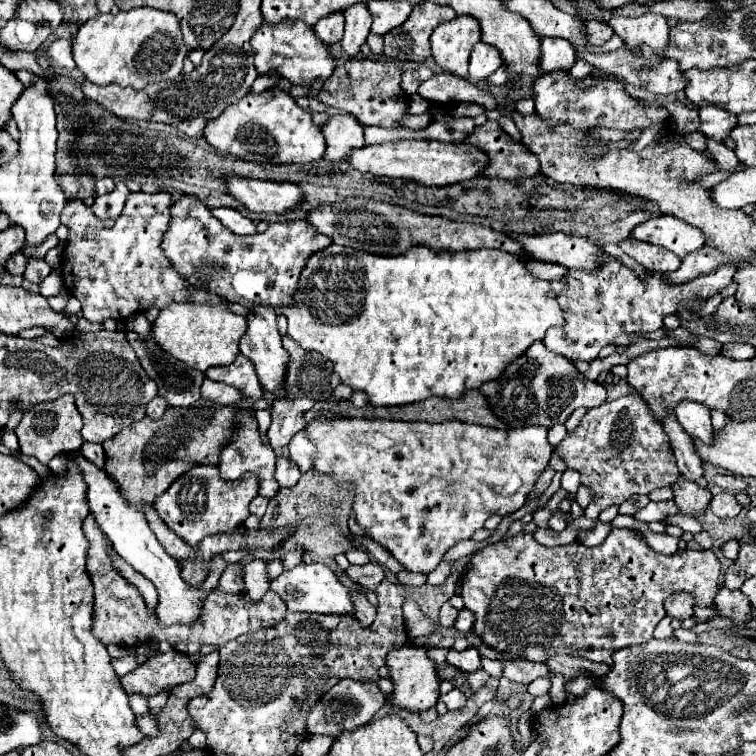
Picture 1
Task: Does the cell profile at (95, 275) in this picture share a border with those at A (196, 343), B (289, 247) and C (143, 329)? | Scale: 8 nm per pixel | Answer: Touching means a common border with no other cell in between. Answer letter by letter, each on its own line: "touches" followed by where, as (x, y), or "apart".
A: touches (193, 303)
B: touches (175, 269)
C: touches (131, 315)

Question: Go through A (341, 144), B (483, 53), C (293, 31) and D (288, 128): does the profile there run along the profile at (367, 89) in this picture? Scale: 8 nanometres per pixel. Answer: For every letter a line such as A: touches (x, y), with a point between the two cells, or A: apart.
A: touches (356, 118)
B: apart
C: touches (332, 73)
D: apart

